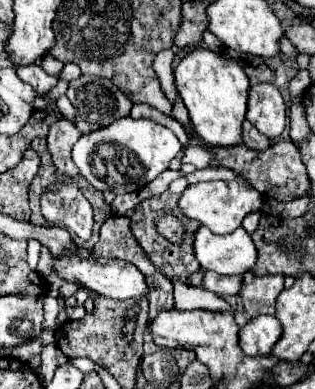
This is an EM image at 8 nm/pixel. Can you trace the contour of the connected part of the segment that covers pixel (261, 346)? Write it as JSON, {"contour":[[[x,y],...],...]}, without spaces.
{"contour":[[[258,315],[240,329],[240,347],[250,357],[270,355],[280,333],[282,329],[274,315]]]}

